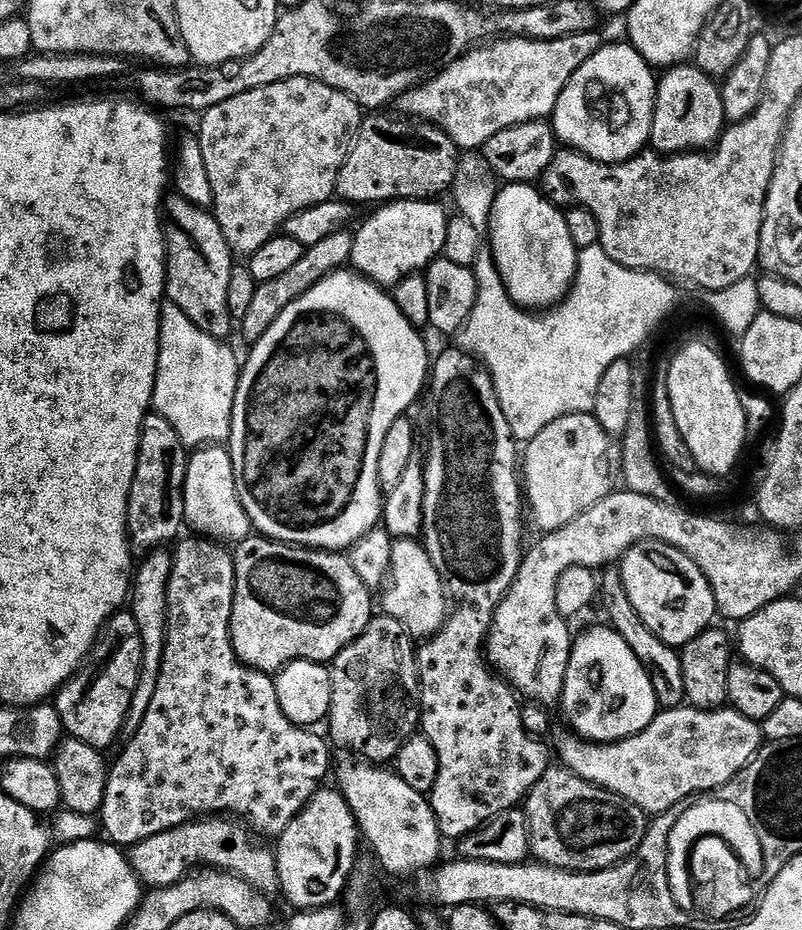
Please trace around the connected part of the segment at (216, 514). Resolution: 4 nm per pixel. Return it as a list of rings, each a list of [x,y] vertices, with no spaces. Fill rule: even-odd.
[[[224,446],[197,448],[189,455],[184,483],[184,523],[200,538],[215,540],[225,546],[241,544],[254,529],[238,498],[238,482],[234,482],[234,462]]]

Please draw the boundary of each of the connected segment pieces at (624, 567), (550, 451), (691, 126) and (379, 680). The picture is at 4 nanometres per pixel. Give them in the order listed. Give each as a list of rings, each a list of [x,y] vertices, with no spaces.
[[[647,540],[644,544],[635,544],[618,567],[622,582],[626,582],[626,594],[630,594],[630,603],[638,610],[638,618],[671,648],[685,648],[698,634],[713,627],[715,620],[712,619],[717,619],[718,613],[710,582],[706,582],[702,570],[698,570],[682,550]]]
[[[590,412],[582,414],[570,414],[558,418],[558,422],[550,422],[538,438],[527,441],[525,450],[522,452],[522,488],[526,493],[526,506],[532,512],[532,520],[540,527],[541,533],[557,532],[562,530],[578,514],[590,510],[602,498],[606,498],[614,491],[618,484],[618,477],[621,475],[620,449],[617,437],[610,435],[602,426],[598,426],[596,417]]]
[[[688,62],[667,69],[659,77],[650,141],[655,151],[666,156],[679,156],[681,152],[703,152],[715,145],[725,127],[720,84],[713,77]]]
[[[383,614],[373,615],[366,630],[348,648],[344,648],[331,661],[334,694],[330,698],[330,710],[326,721],[327,735],[331,743],[345,748],[345,753],[381,766],[395,761],[398,750],[409,738],[417,735],[420,727],[420,681],[416,674],[417,645],[411,634],[398,622]]]

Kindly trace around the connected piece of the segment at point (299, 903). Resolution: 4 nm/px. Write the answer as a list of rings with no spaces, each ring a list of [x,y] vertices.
[[[321,787],[319,792],[315,792],[310,798],[310,802],[286,826],[286,830],[278,837],[278,843],[275,845],[276,853],[276,874],[278,877],[279,889],[283,892],[286,899],[293,904],[296,910],[311,910],[313,908],[331,908],[337,903],[336,900],[341,895],[345,895],[348,887],[348,879],[352,877],[352,871],[356,869],[360,852],[362,848],[362,837],[360,828],[356,825],[354,814],[346,802],[346,798],[335,787]]]

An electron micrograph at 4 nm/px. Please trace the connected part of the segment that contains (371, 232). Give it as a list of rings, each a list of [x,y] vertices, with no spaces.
[[[393,200],[381,204],[376,212],[360,229],[355,229],[352,237],[351,267],[368,280],[373,280],[385,290],[395,289],[398,282],[407,276],[423,273],[433,260],[443,253],[446,242],[450,212],[436,200]]]

